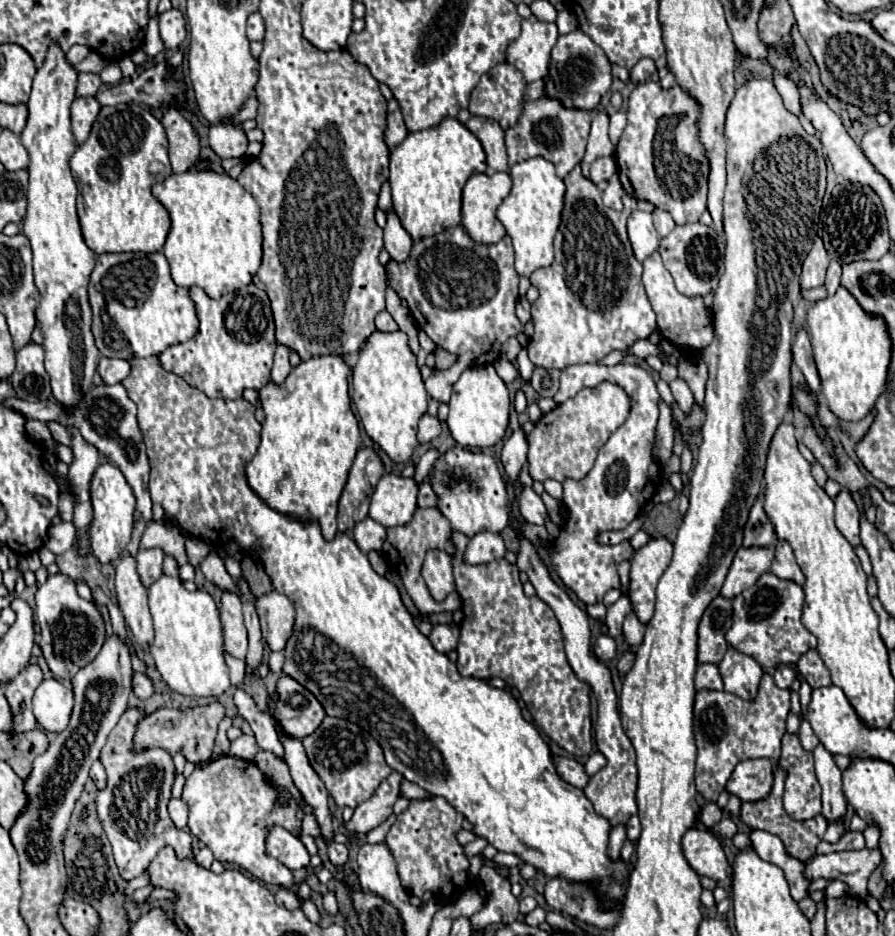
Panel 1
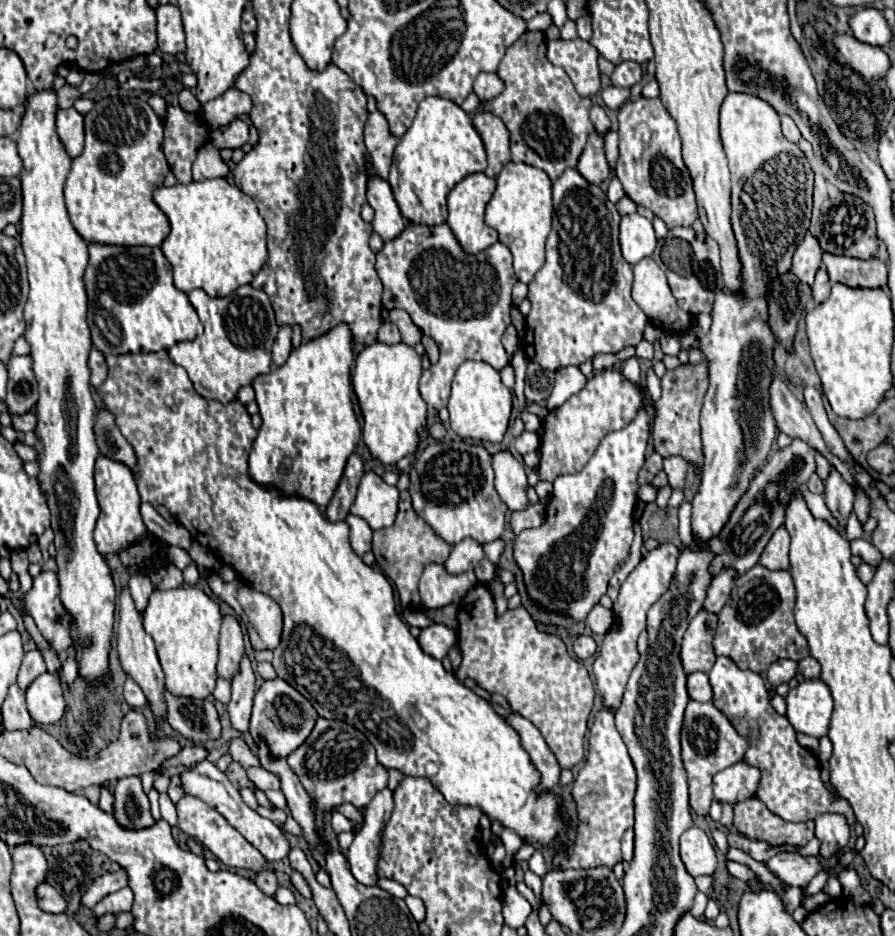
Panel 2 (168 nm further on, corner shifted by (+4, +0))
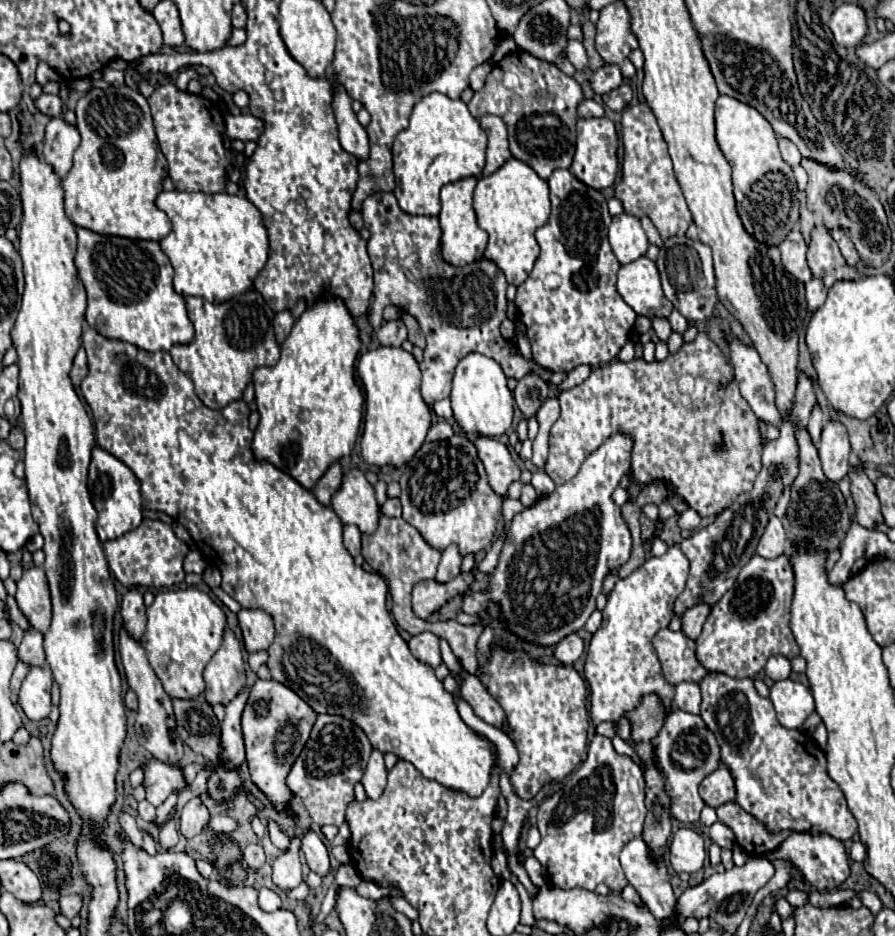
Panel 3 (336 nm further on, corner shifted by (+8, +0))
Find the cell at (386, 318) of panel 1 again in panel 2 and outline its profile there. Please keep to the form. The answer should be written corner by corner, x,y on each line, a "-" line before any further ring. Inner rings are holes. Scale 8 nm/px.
383,322
379,328
379,334
377,334
377,340
383,344
399,344
401,334
393,322

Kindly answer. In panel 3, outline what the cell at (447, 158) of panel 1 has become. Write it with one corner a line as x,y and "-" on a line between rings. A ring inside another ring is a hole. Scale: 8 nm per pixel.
439,92
421,98
413,106
409,126
393,142
393,194
401,210
407,214
437,216
441,212
439,190
461,178
479,178
485,166
485,148
487,136
463,100
451,100

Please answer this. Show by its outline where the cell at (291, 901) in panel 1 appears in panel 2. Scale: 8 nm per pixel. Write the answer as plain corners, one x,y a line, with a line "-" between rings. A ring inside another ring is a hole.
263,870
263,872
257,872
255,874
255,884
259,890
263,890
267,896
273,896
275,890
277,890
277,878
275,878
275,872
273,870

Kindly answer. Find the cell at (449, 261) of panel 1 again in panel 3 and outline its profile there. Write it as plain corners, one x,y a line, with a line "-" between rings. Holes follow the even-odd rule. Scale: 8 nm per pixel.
375,192
367,196
361,214
365,228
371,232
367,250
375,272
369,322
373,326
383,322
381,314
389,302
419,322
427,338
425,358
421,362
421,394
427,406
449,398
453,370
457,362
471,352
493,358
503,368
505,376
519,380
535,368
543,380
549,380
549,372
545,368
525,360
519,352
513,354
511,344
499,334
499,324
505,320
507,312
507,280
493,260
481,258
459,268
447,264
441,256
439,220
435,216
413,216
403,212
391,192

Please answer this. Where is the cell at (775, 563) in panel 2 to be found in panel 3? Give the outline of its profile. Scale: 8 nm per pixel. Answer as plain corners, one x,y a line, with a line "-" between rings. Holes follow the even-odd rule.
771,516
769,526
765,528
765,534
761,536
761,542
757,546
757,554
763,558
777,558
785,554
785,548
789,544
787,532
777,516

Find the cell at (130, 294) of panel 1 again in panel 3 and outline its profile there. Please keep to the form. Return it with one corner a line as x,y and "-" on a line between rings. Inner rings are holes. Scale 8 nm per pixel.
77,228
77,256
75,266
79,270
79,278
87,290
87,326
97,330
101,336
109,340
129,342
147,352
169,350
175,344
189,344
193,340
195,328
187,316
185,300
173,290
173,268
159,242
153,240
129,240
119,236
101,236
85,228

